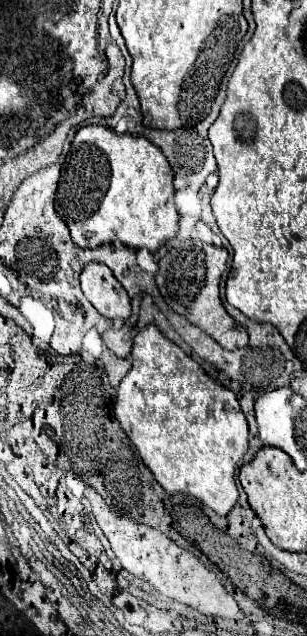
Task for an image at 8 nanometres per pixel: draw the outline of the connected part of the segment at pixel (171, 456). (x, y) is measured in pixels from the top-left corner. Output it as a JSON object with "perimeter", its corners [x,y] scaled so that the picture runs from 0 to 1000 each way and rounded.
{"perimeter":[[[505,509],[440,528],[427,563],[433,575],[375,626],[375,657],[401,679],[544,777],[629,780],[713,811],[739,811],[772,792],[765,736],[811,704],[805,660],[772,623],[674,591]]]}

